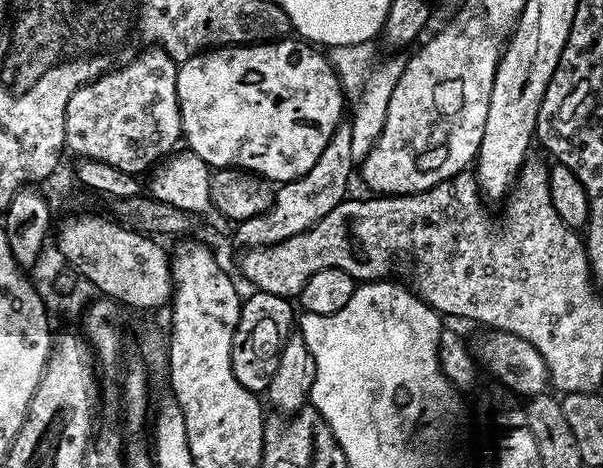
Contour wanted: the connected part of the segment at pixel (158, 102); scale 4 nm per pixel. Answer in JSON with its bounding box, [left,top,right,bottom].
[64,48,182,176]

